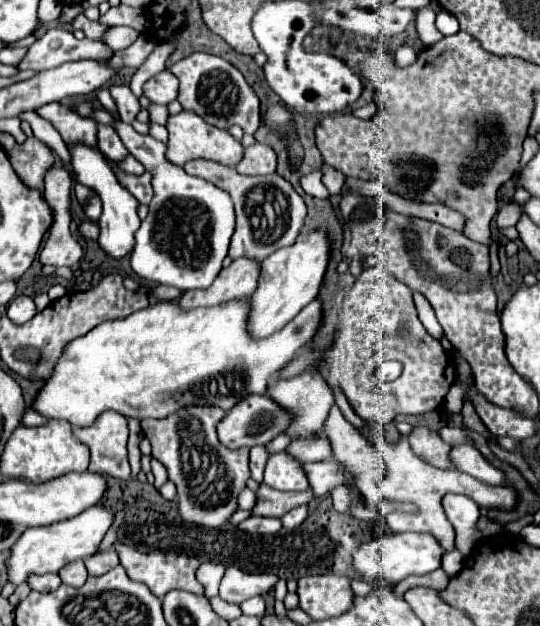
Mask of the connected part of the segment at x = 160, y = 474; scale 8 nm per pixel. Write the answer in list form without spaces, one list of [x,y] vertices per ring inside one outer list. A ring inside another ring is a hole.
[[[152,457],[151,471],[155,478],[154,487],[156,490],[159,490],[159,488],[168,480],[167,470],[159,461]]]

